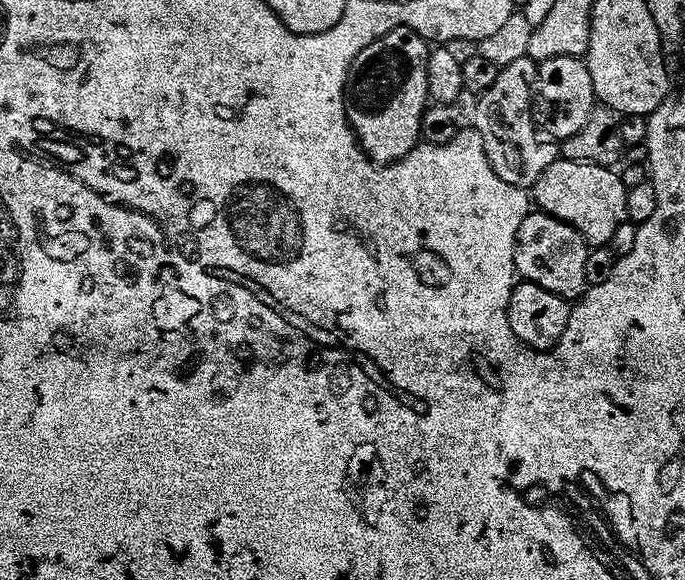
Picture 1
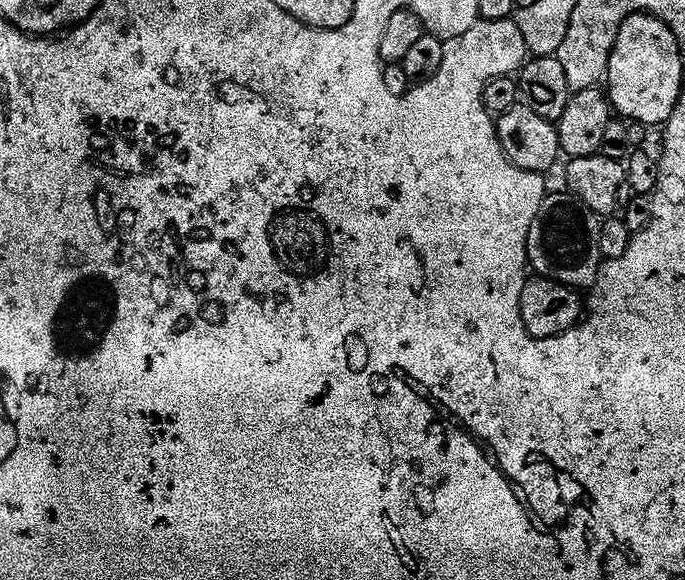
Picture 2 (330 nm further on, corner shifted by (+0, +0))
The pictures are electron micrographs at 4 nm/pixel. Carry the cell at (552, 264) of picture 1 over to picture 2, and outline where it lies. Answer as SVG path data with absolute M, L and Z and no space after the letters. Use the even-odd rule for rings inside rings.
M567 191L544 197L528 231L528 264L537 277L557 280L577 290L588 290L600 276L602 257L599 234L601 217Z

